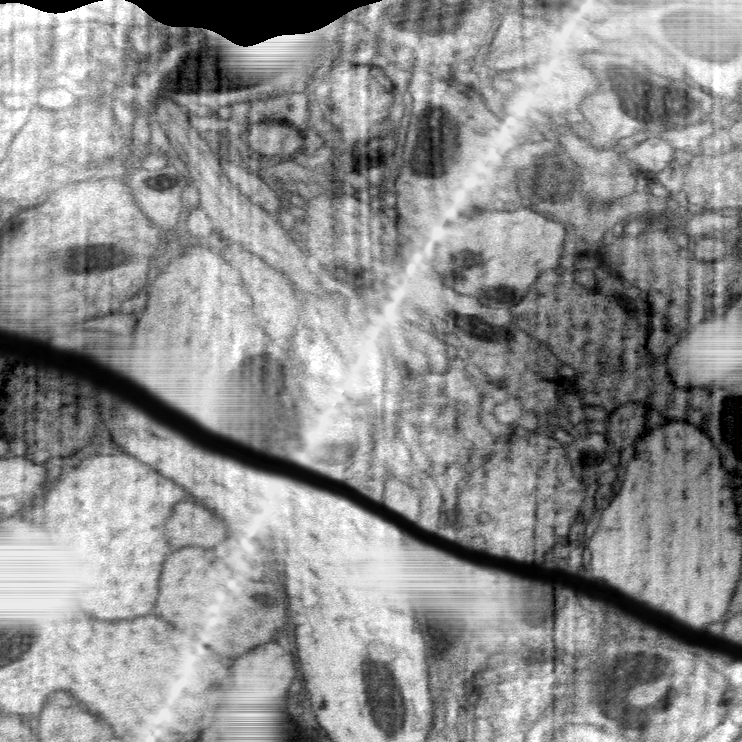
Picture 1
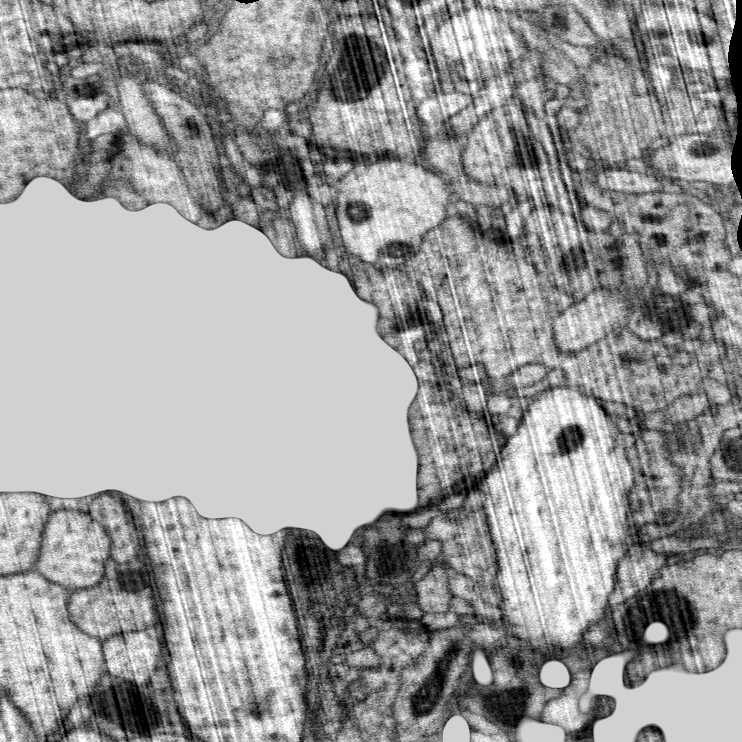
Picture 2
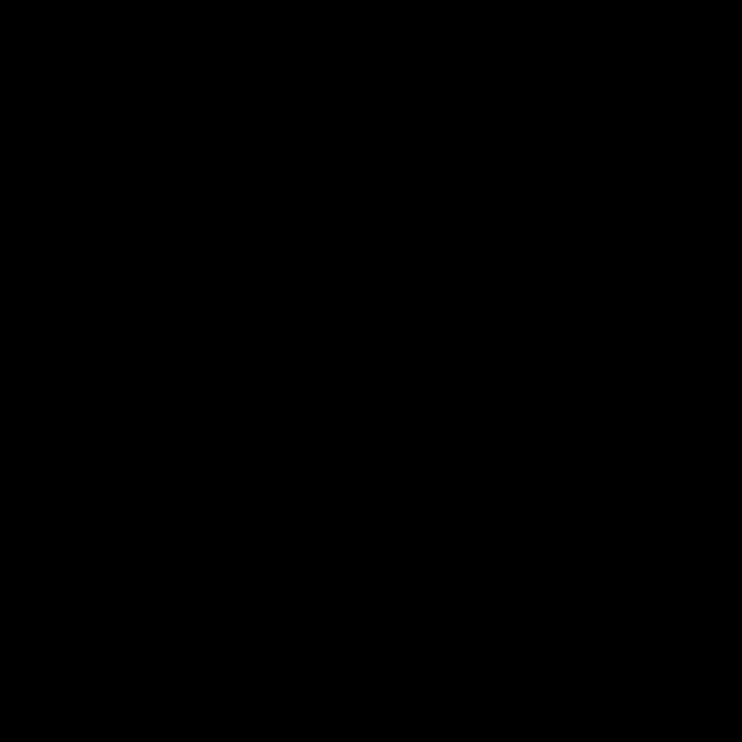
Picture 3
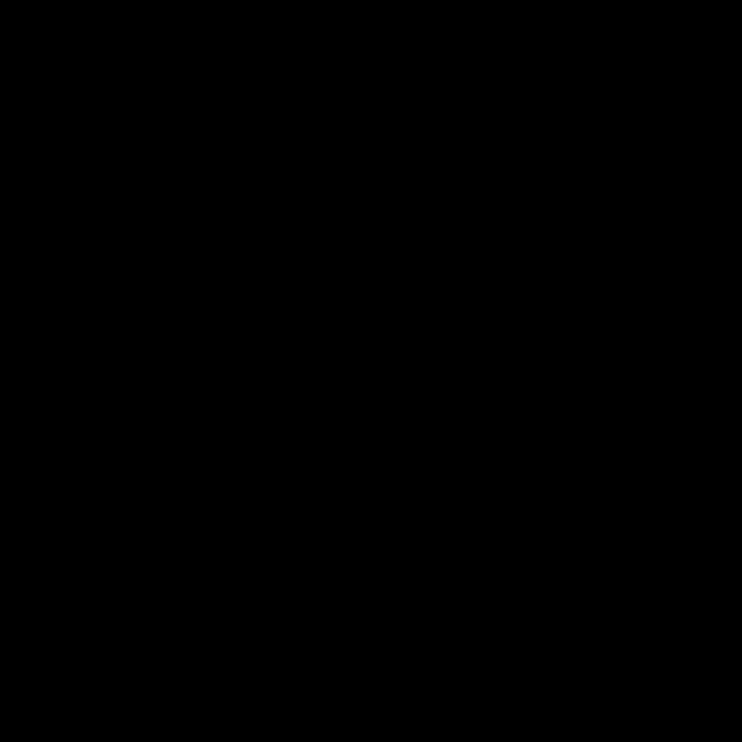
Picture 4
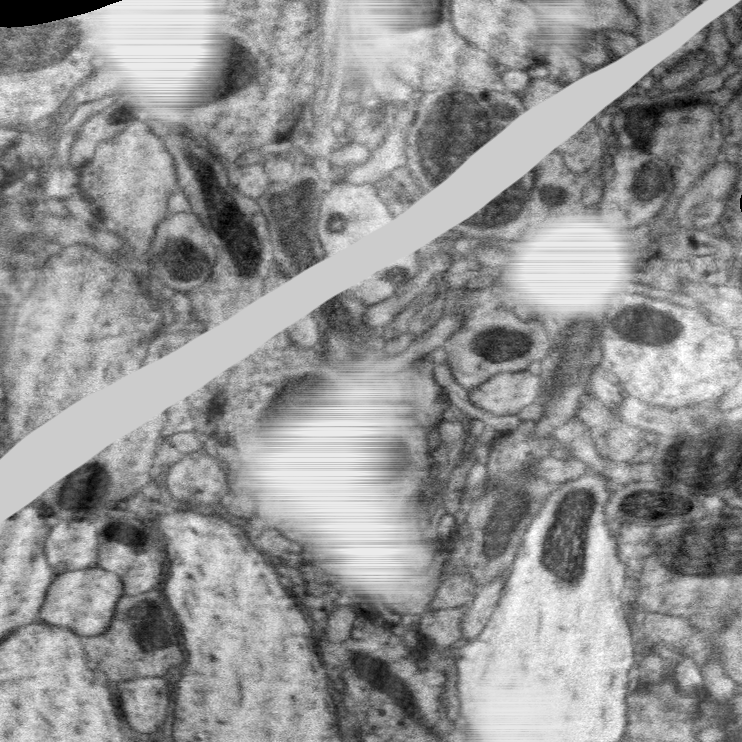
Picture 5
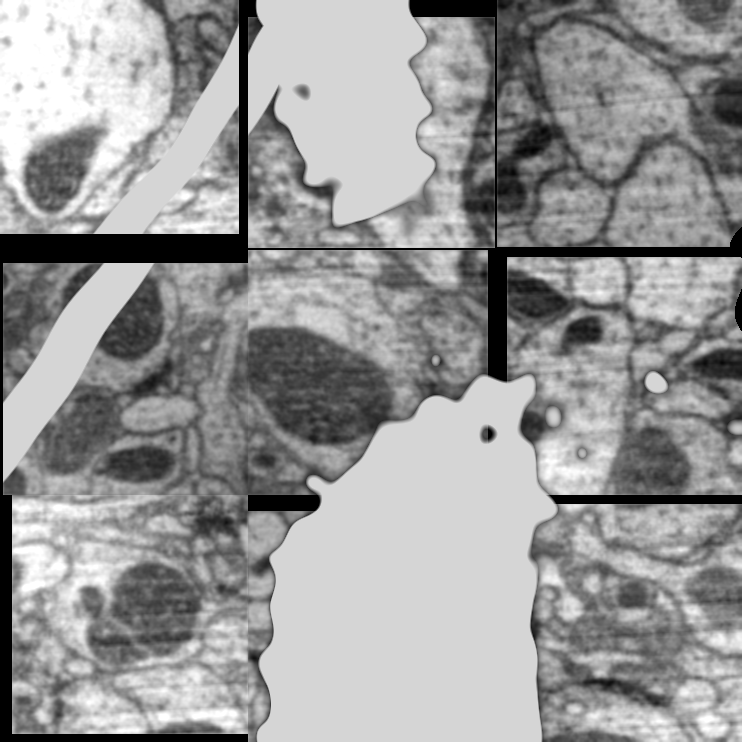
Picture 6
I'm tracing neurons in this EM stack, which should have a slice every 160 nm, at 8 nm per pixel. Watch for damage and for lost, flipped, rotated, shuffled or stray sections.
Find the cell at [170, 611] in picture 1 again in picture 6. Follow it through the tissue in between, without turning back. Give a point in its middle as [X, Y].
[571, 208]

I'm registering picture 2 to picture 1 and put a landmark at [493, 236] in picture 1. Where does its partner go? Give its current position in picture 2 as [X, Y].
[389, 188]

